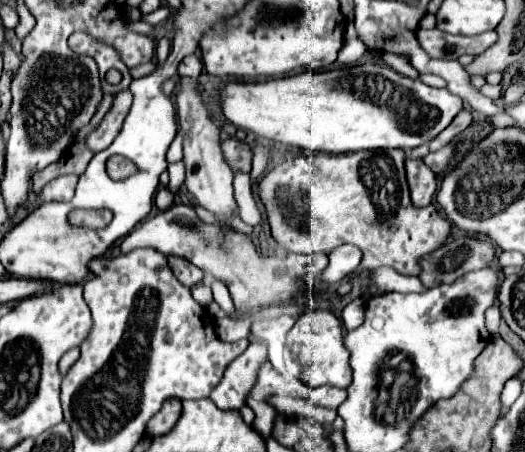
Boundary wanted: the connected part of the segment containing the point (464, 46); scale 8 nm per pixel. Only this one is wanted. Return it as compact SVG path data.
M439 28L431 30L419 30L419 44L427 50L431 58L445 58L445 60L457 60L461 54L481 54L487 48L491 48L497 42L497 32L489 30L477 36L455 36L445 34Z

